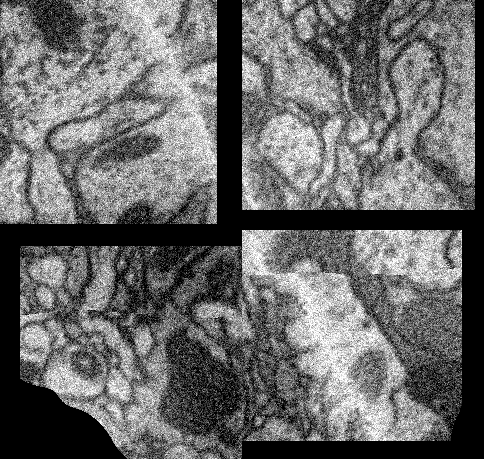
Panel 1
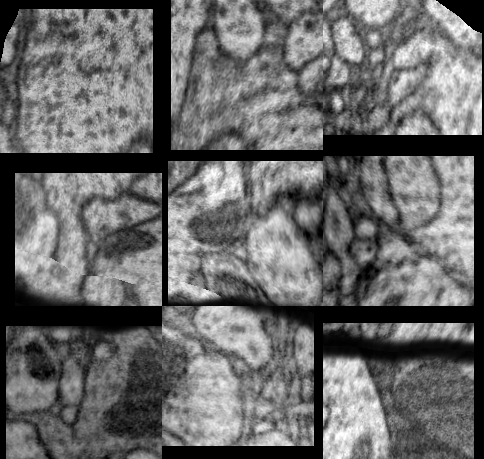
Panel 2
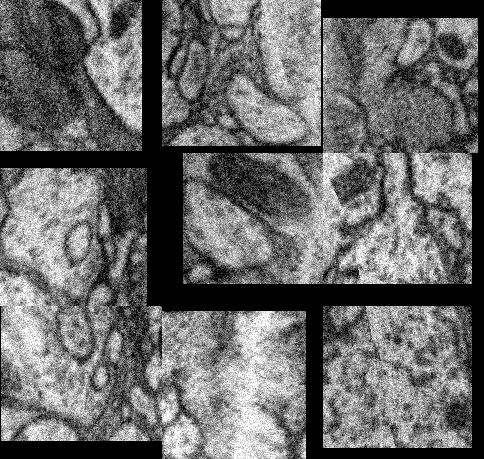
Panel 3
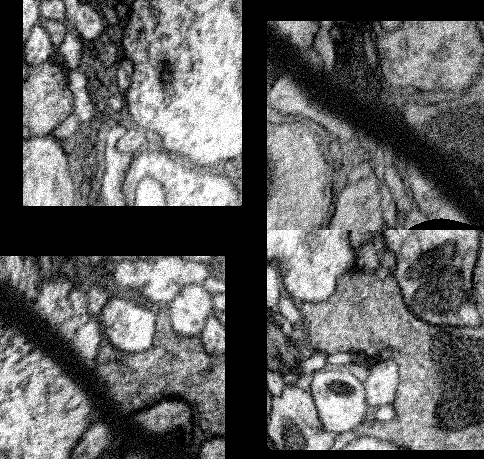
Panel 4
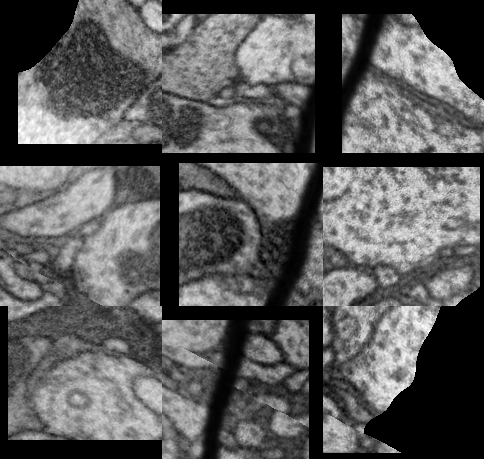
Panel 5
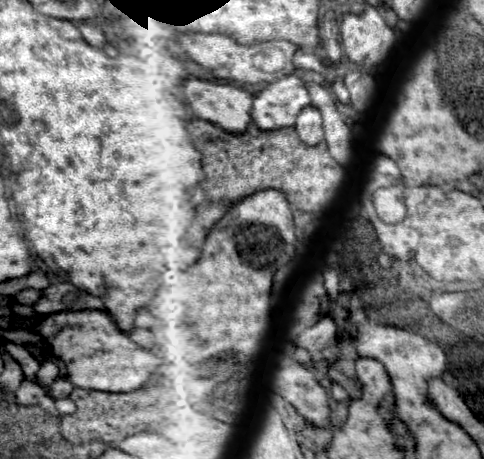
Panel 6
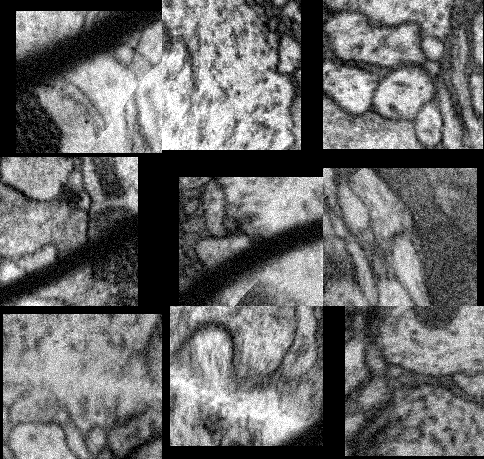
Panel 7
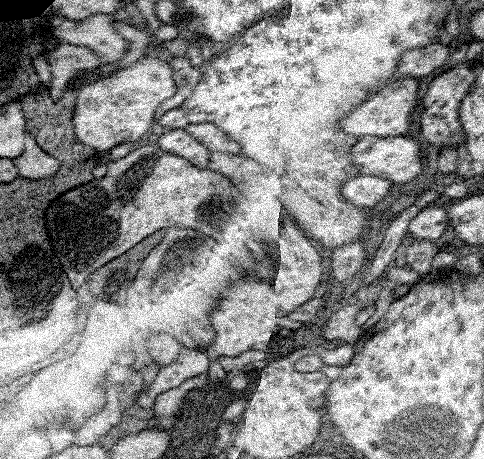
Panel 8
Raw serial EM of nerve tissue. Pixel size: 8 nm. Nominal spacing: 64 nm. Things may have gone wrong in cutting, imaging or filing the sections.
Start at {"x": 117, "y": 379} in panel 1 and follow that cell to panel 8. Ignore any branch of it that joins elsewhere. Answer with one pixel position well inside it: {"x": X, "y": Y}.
{"x": 4, "y": 172}

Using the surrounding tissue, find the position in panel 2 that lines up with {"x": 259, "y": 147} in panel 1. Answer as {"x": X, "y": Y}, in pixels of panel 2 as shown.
{"x": 248, "y": 263}

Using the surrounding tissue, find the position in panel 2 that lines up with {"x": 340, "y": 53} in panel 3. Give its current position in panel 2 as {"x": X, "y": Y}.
{"x": 147, "y": 382}

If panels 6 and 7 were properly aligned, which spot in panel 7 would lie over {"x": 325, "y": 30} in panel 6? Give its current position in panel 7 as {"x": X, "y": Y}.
{"x": 458, "y": 14}

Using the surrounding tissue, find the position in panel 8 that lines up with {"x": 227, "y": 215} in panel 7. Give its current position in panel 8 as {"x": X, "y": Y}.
{"x": 383, "y": 313}

